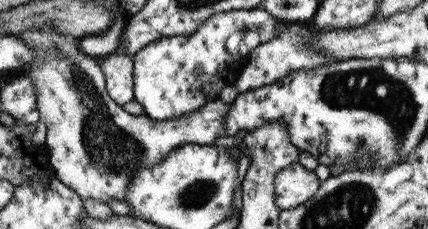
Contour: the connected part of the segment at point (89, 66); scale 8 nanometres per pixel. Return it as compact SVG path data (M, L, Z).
M51 27L27 29L18 33L18 37L35 49L35 59L25 65L24 76L30 78L35 85L41 124L28 129L27 136L35 144L46 147L50 154L49 163L53 168L53 175L73 189L83 202L87 199L104 202L113 197L126 203L128 186L138 172L164 160L174 147L185 143L214 145L219 137L226 135L224 122L231 108L229 103L215 99L203 105L198 111L164 121L150 119L147 115L133 116L108 95L100 64L102 58L82 52L79 48L80 39L55 31Z

